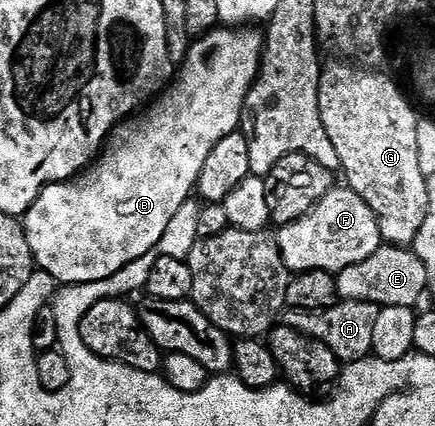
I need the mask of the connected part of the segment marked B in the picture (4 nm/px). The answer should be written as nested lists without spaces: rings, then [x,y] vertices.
[[[218,26],[205,36],[196,37],[190,43],[185,61],[179,66],[179,71],[172,83],[140,115],[136,118],[126,119],[109,133],[109,139],[104,145],[103,151],[84,172],[74,176],[72,180],[64,180],[61,184],[48,184],[42,190],[39,198],[35,198],[35,202],[23,217],[27,242],[31,246],[31,254],[36,267],[40,271],[51,274],[54,281],[61,286],[90,284],[99,282],[103,278],[111,278],[111,274],[123,270],[123,266],[135,262],[135,258],[143,258],[149,254],[151,246],[155,246],[155,242],[159,242],[159,238],[163,238],[163,230],[167,230],[171,218],[175,218],[175,210],[179,210],[179,206],[183,206],[183,202],[194,195],[197,179],[203,170],[203,162],[207,162],[207,154],[211,154],[211,150],[215,150],[215,142],[219,142],[219,138],[227,138],[227,134],[238,131],[241,117],[245,111],[245,99],[255,82],[258,70],[261,69],[263,36],[260,31],[257,33],[257,30],[253,26]]]

